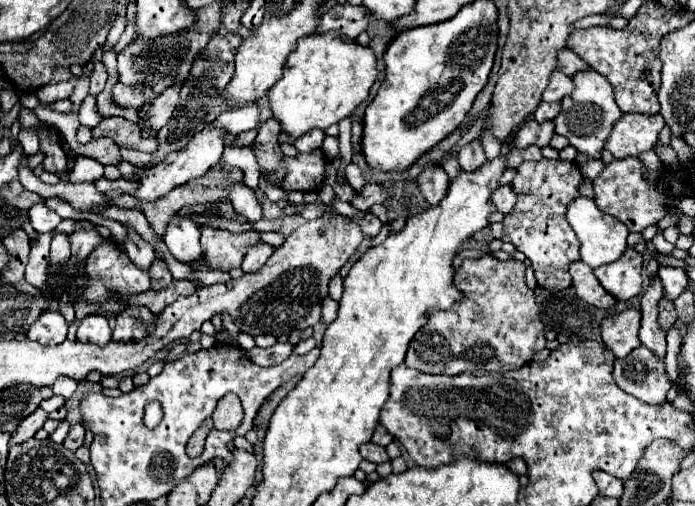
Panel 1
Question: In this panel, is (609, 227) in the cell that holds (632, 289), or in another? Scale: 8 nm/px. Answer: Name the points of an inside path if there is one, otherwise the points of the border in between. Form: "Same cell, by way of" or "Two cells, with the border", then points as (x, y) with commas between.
Two cells, with the border (593, 269), (617, 262), (618, 258), (624, 255), (629, 246)

